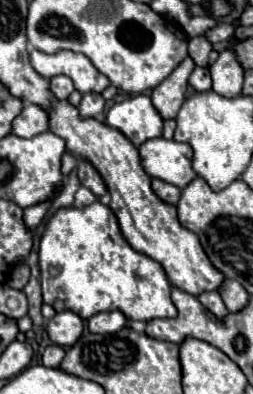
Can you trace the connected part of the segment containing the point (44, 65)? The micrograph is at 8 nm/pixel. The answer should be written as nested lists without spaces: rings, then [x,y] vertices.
[[[32,50],[30,62],[34,70],[44,78],[52,78],[58,74],[72,78],[76,90],[82,94],[102,92],[104,88],[110,86],[110,80],[104,74],[100,74],[84,54],[78,52],[60,50],[54,54],[46,54],[40,50]]]

